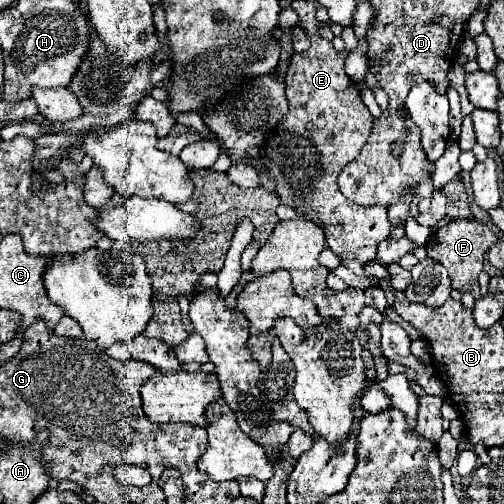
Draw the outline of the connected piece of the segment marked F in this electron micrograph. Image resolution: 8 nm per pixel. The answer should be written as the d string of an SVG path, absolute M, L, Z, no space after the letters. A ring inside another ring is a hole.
M455 219L451 223L439 227L437 231L433 231L425 249L431 259L439 261L449 271L453 287L457 287L459 291L469 291L477 299L479 297L477 277L483 271L485 253L495 241L497 241L497 235L485 223L481 223L477 219Z

